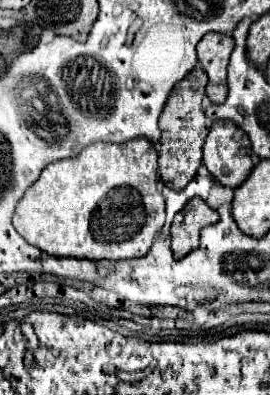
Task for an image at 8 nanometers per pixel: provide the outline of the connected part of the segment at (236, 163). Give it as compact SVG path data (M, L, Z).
M229 120L213 122L203 146L203 164L217 182L237 188L253 168L249 136Z

